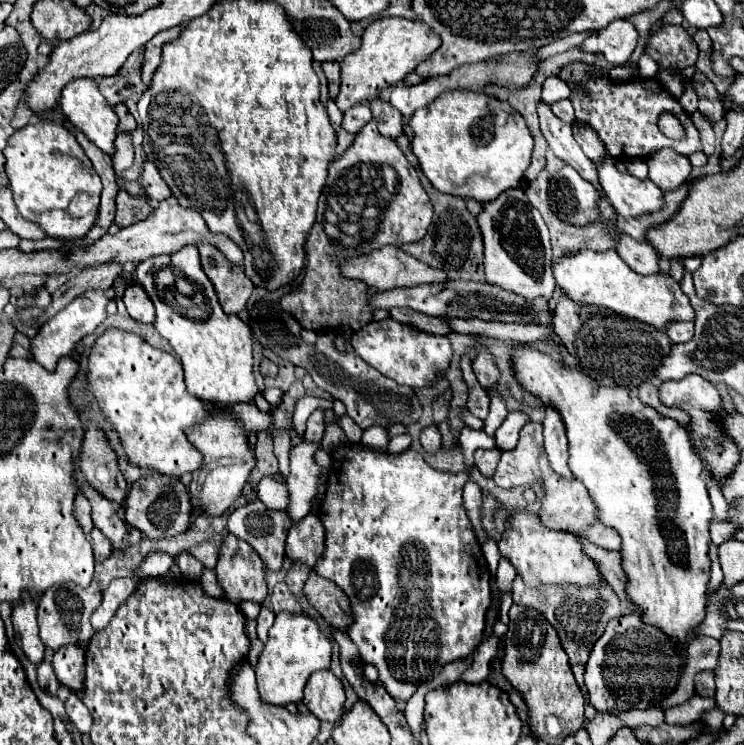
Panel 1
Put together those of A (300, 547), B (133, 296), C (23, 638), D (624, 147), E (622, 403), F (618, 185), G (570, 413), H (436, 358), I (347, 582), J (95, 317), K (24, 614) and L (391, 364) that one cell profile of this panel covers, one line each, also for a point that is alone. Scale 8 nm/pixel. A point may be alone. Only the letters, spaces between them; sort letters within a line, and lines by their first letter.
A
B
C K
D
E G
F
H L
I
J

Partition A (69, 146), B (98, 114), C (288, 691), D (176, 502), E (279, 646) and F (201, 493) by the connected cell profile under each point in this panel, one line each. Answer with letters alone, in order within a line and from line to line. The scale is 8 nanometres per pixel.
A
B
C E
D
F

